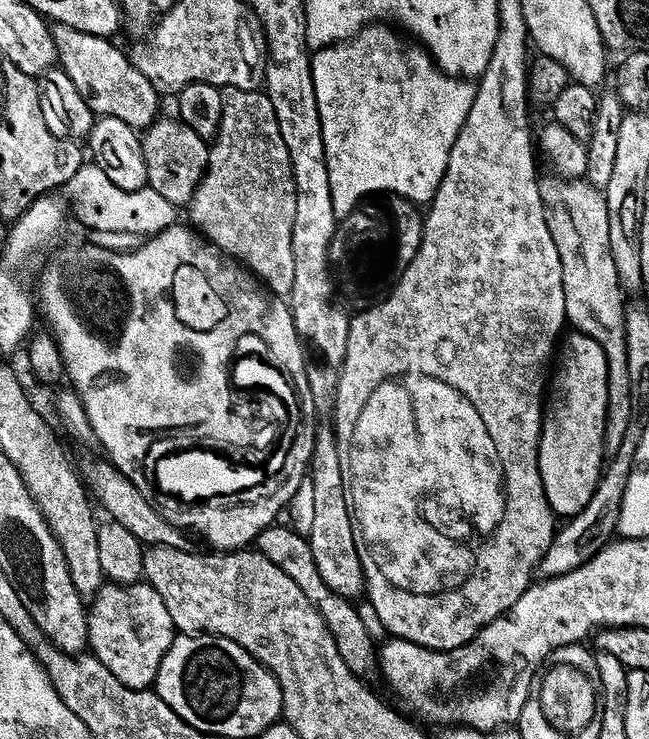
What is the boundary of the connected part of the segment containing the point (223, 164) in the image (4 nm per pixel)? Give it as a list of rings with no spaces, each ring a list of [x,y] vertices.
[[[225,88],[223,94],[220,131],[216,133],[208,153],[208,171],[205,172],[204,180],[198,186],[190,205],[191,223],[205,240],[216,245],[233,260],[240,261],[275,295],[288,298],[296,290],[296,259],[292,239],[298,214],[298,194],[290,150],[282,138],[272,99],[263,91]]]

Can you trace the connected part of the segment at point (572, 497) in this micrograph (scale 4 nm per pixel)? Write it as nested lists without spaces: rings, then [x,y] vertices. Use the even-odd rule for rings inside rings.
[[[573,331],[571,335],[558,352],[558,367],[546,396],[544,425],[540,431],[542,486],[552,511],[560,518],[571,518],[590,506],[605,475],[606,463],[604,435],[610,394],[606,350],[583,332]]]

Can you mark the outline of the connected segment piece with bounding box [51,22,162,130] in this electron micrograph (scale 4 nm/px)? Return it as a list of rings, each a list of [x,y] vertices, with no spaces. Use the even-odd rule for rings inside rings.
[[[63,22],[53,23],[51,30],[59,67],[64,69],[70,82],[78,86],[78,94],[82,94],[92,113],[97,117],[118,118],[118,122],[126,122],[126,126],[137,130],[147,130],[156,123],[161,115],[162,97],[146,78],[142,78],[125,49],[123,52],[115,48],[111,39],[74,30]]]

